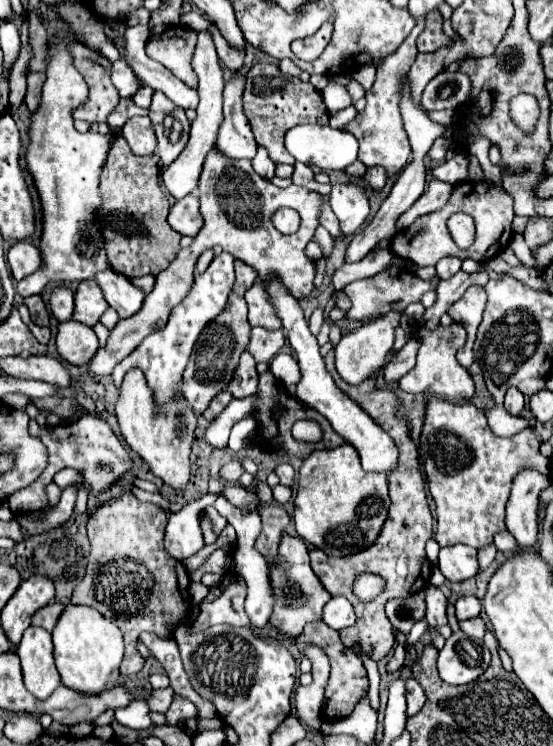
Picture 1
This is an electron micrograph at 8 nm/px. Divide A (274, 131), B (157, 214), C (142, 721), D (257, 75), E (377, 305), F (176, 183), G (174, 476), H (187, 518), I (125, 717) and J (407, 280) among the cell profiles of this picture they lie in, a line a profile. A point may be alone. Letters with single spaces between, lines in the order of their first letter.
A D
B
C I
E J
F
G
H

